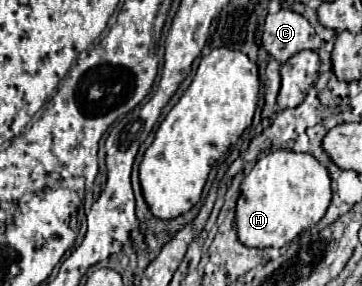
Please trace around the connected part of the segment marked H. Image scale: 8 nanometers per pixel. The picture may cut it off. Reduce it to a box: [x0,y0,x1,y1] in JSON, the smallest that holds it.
[236,151,332,247]

